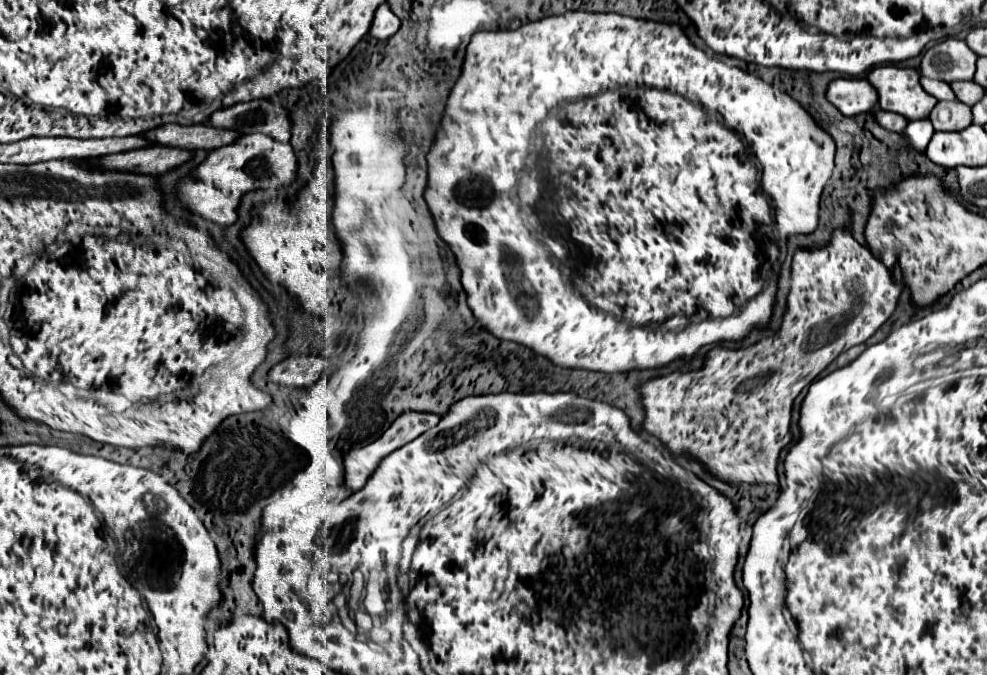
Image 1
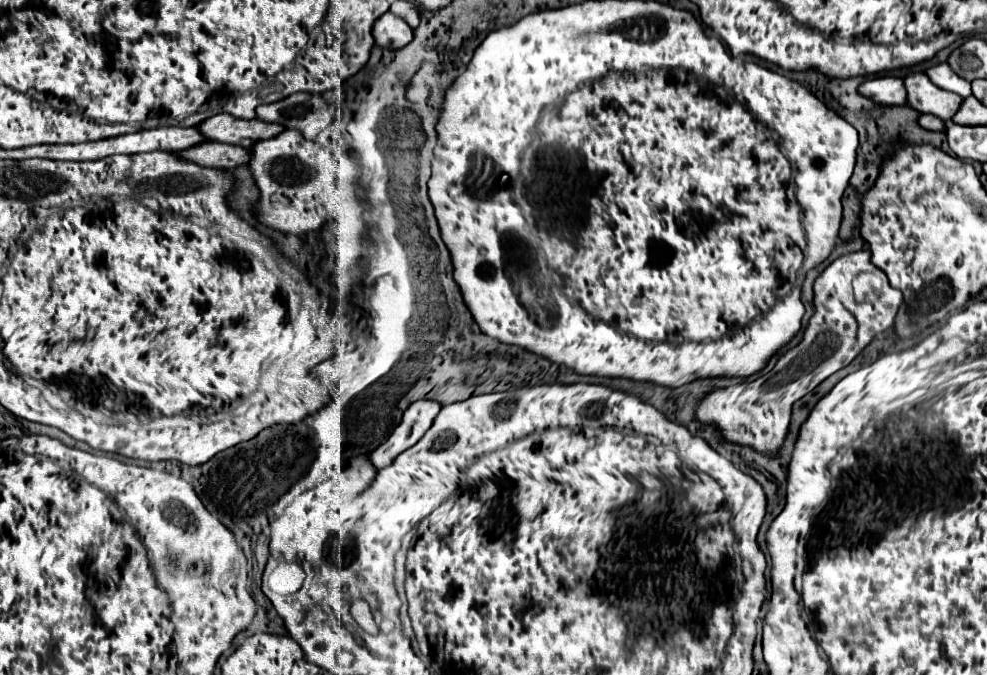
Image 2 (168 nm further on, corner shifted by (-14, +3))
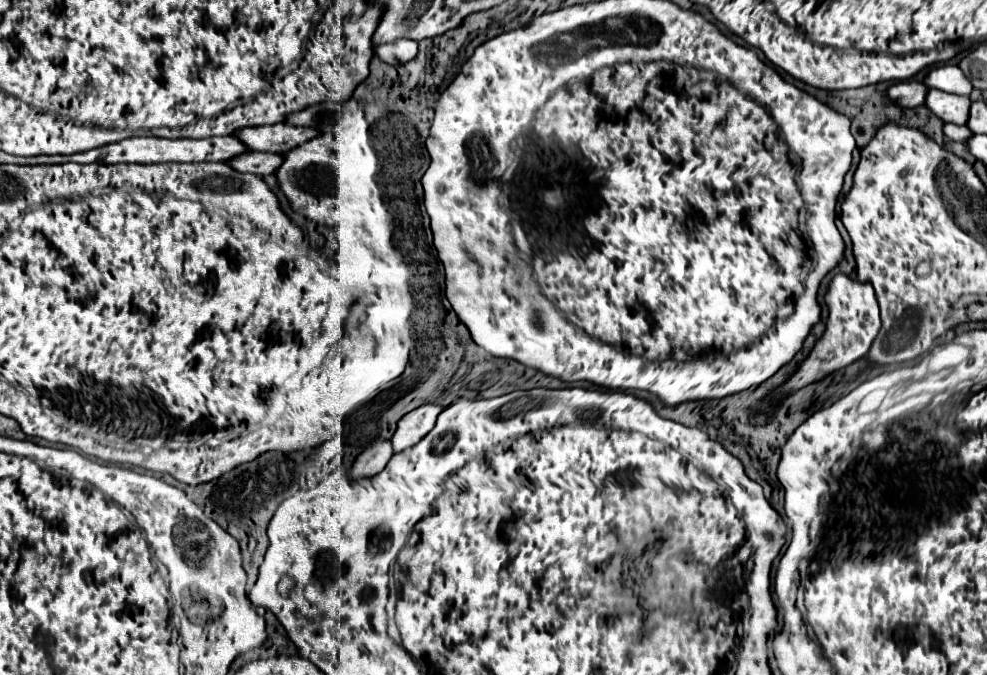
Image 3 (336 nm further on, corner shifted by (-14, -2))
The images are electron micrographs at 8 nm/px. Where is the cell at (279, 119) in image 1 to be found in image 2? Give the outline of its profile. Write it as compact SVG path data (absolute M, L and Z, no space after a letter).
M295 93L277 103L261 105L257 107L257 117L263 121L279 123L287 129L297 129L307 139L315 139L333 123L329 103L321 95L313 93Z

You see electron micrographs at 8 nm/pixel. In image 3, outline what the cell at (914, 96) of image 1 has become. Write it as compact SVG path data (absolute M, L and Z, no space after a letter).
M931 88L925 98L925 106L943 122L953 122L953 124L965 124L969 118L969 96L957 96L957 94L947 94L941 90Z

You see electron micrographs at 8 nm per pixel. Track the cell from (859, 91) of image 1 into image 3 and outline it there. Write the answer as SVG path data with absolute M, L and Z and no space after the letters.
M897 82L887 88L887 96L905 108L915 108L925 102L927 86L921 82Z

